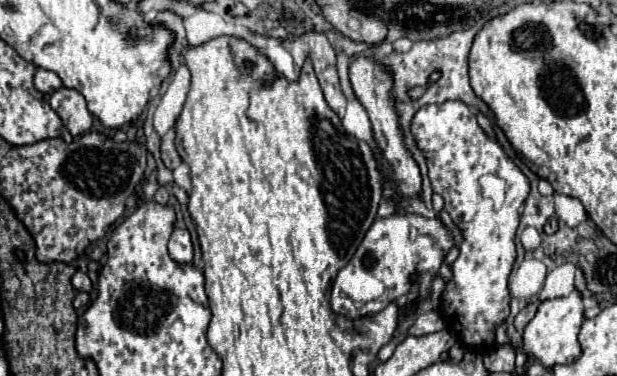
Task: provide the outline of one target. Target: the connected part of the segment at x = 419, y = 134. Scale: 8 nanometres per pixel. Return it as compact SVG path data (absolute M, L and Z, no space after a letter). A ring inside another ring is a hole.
M446 101L442 105L422 107L414 115L412 133L418 147L426 155L432 189L444 197L444 209L450 213L454 225L464 237L460 243L460 255L450 265L452 279L446 285L446 289L452 289L458 295L456 299L448 299L450 293L444 291L440 315L456 333L462 329L468 333L470 325L470 335L458 333L458 341L468 351L486 355L496 345L496 327L502 325L510 315L508 277L516 259L514 237L520 223L520 207L528 197L530 183L528 177L506 157L504 149L494 139L484 135L484 131L478 127L476 113L468 105L462 105L462 101ZM482 195L493 200L500 209L494 209L492 201L484 199Z

